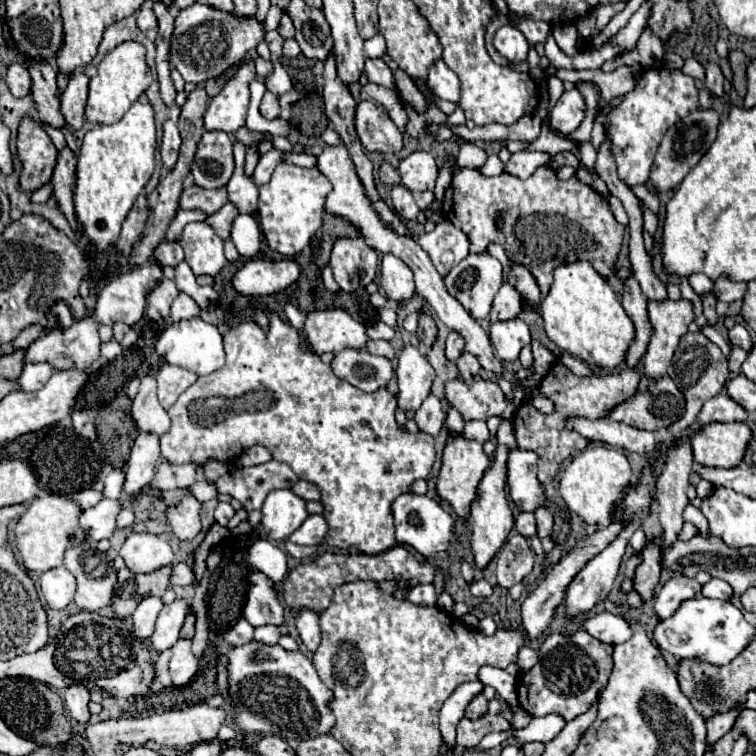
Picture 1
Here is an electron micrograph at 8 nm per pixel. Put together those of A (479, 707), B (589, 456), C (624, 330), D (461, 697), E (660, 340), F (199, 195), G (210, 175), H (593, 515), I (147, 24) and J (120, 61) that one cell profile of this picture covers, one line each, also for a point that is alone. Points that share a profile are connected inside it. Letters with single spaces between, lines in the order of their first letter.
A
B H
C
D
E
F
G
I
J

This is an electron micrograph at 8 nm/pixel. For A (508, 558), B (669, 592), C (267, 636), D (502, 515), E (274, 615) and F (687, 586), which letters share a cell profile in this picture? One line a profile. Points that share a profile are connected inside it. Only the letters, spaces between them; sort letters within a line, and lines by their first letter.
A
B F
C
D
E

